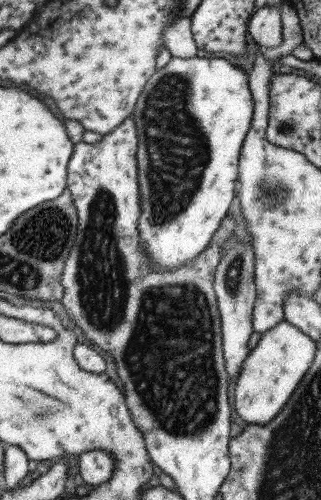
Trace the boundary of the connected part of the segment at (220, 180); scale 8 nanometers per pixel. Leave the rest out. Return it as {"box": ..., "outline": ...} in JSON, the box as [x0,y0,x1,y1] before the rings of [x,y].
{"box":[134,55,253,271],"outline":[[[220,55],[212,58],[171,57],[158,68],[139,97],[134,110],[139,144],[138,166],[141,186],[141,246],[150,252],[158,269],[172,271],[207,250],[207,240],[221,226],[234,200],[238,154],[252,117],[253,103],[247,75]]]}

